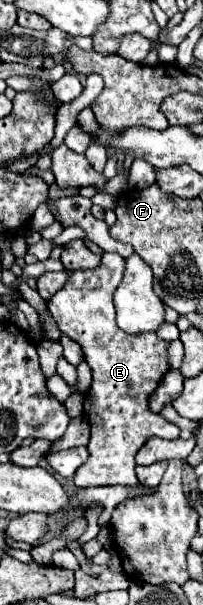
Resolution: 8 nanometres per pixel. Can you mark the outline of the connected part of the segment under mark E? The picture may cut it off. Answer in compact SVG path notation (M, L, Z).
M103 253L101 265L87 271L71 271L69 281L63 285L61 291L57 291L49 301L47 307L57 321L57 327L63 335L77 341L83 349L85 361L91 367L93 373L93 385L85 395L83 401L83 415L91 423L91 441L87 445L91 457L75 471L75 487L101 487L101 485L141 485L135 475L135 455L143 447L143 443L149 437L161 437L163 439L179 439L179 427L163 419L161 415L153 413L149 409L149 395L155 391L157 383L163 379L163 375L169 371L167 363L167 341L159 339L155 333L139 333L129 335L119 329L115 323L115 307L113 307L113 293L123 277L123 257L117 253Z

